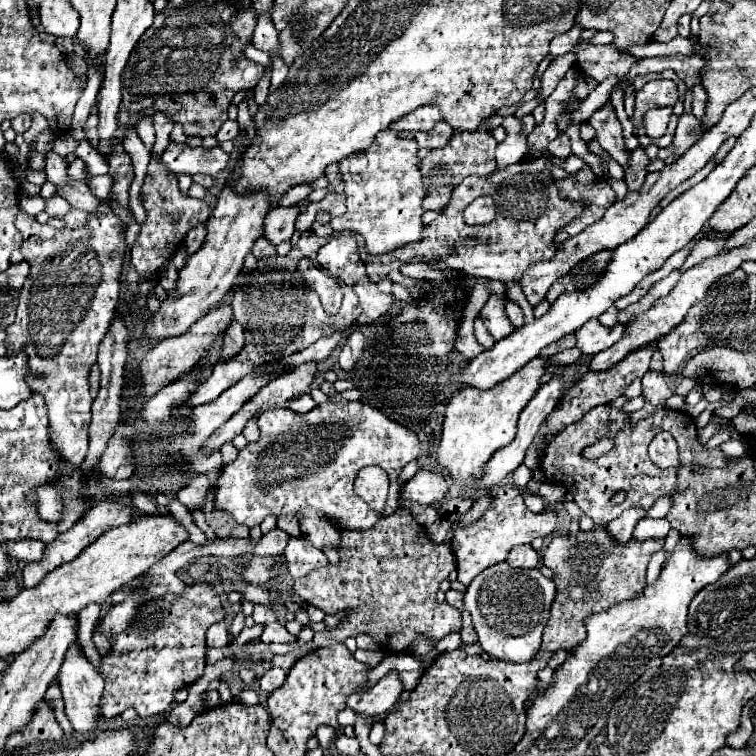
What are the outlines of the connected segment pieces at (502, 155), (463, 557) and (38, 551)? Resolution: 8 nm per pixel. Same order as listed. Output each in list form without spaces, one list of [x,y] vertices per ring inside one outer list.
[[[507,115],[503,117],[503,127],[507,131],[507,137],[497,145],[497,165],[511,165],[519,159],[525,157],[525,153],[529,151],[529,145],[527,145],[527,135],[523,135],[523,121],[513,117],[513,115]]]
[[[507,477],[497,493],[495,493],[495,503],[485,511],[485,515],[469,529],[457,529],[451,549],[457,557],[457,581],[463,585],[469,585],[481,571],[487,567],[501,563],[507,559],[507,553],[517,547],[531,543],[537,537],[547,537],[557,525],[557,515],[551,509],[545,509],[543,513],[533,513],[527,509],[523,503],[521,491],[513,485],[511,477]]]
[[[7,541],[7,551],[17,561],[39,561],[45,553],[43,541]]]

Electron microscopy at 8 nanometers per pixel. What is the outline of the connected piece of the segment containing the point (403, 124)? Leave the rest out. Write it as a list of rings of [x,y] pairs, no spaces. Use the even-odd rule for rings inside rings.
[[[419,107],[413,113],[409,113],[407,117],[401,117],[399,121],[391,123],[391,129],[395,131],[431,131],[435,123],[439,123],[443,117],[439,113],[439,109],[435,107]]]

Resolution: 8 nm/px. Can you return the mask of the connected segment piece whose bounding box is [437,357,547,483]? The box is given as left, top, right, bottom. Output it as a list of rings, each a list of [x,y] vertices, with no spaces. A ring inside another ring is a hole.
[[[537,357],[535,361],[529,361],[523,369],[519,369],[515,377],[509,377],[507,381],[495,385],[489,391],[463,387],[451,397],[445,409],[443,439],[437,453],[439,467],[451,481],[455,483],[479,481],[479,477],[483,477],[485,473],[485,465],[491,459],[491,455],[503,445],[509,445],[509,441],[517,433],[517,419],[521,409],[539,389],[539,379],[545,373],[545,363],[547,359]]]

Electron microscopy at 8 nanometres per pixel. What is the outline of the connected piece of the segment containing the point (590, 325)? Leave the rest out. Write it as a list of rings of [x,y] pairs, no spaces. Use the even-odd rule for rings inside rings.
[[[597,319],[587,321],[587,325],[583,325],[583,329],[575,331],[575,339],[577,339],[577,347],[583,353],[599,353],[607,347],[611,347],[615,341],[621,339],[623,335],[623,325],[617,323],[615,327],[603,327]]]

